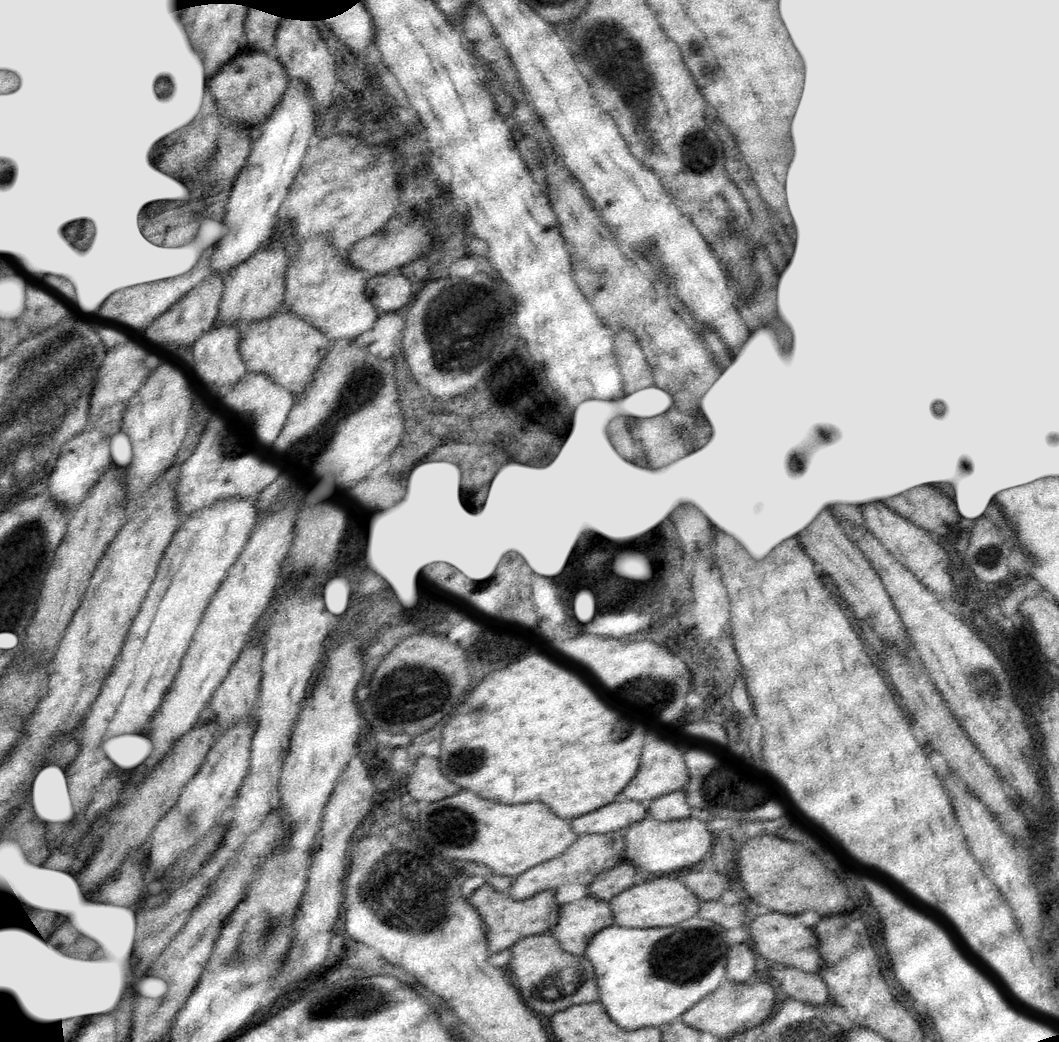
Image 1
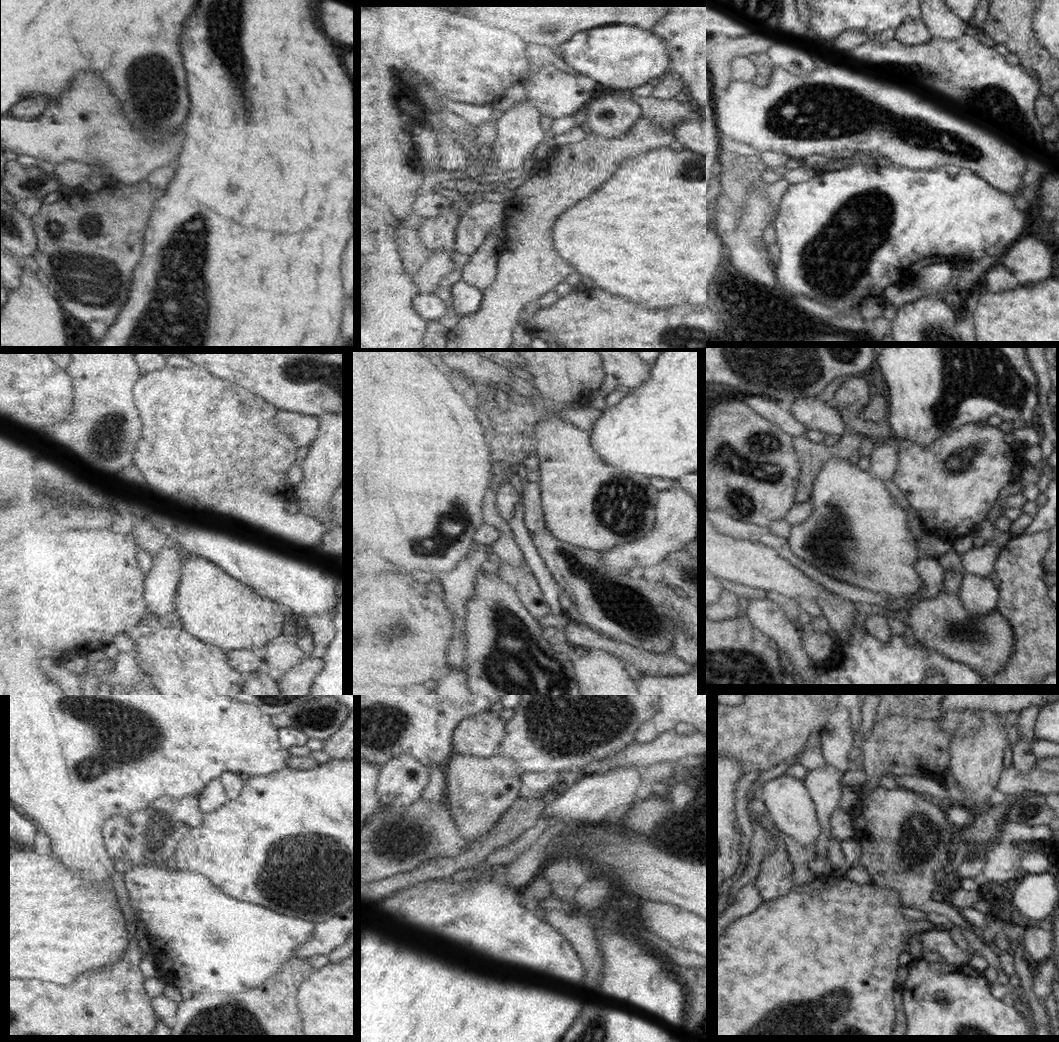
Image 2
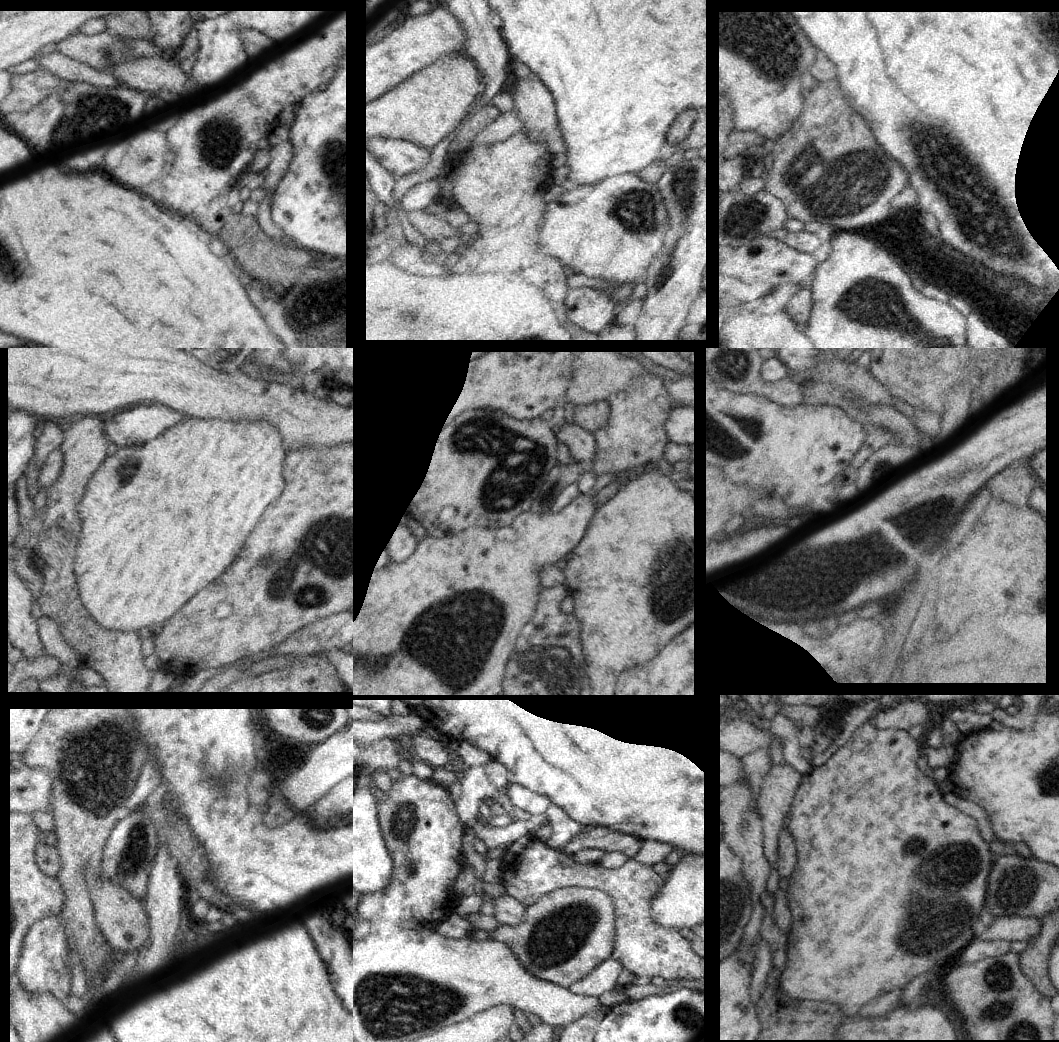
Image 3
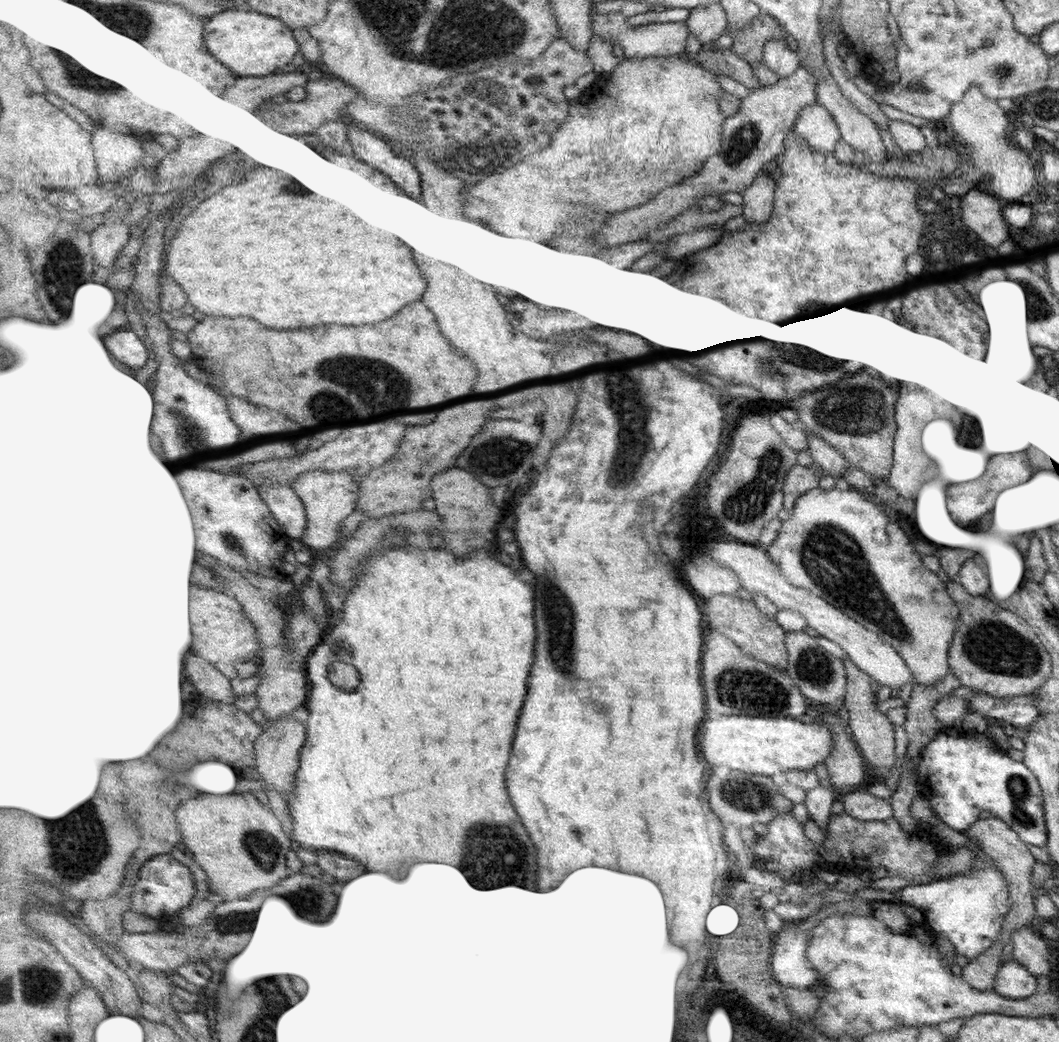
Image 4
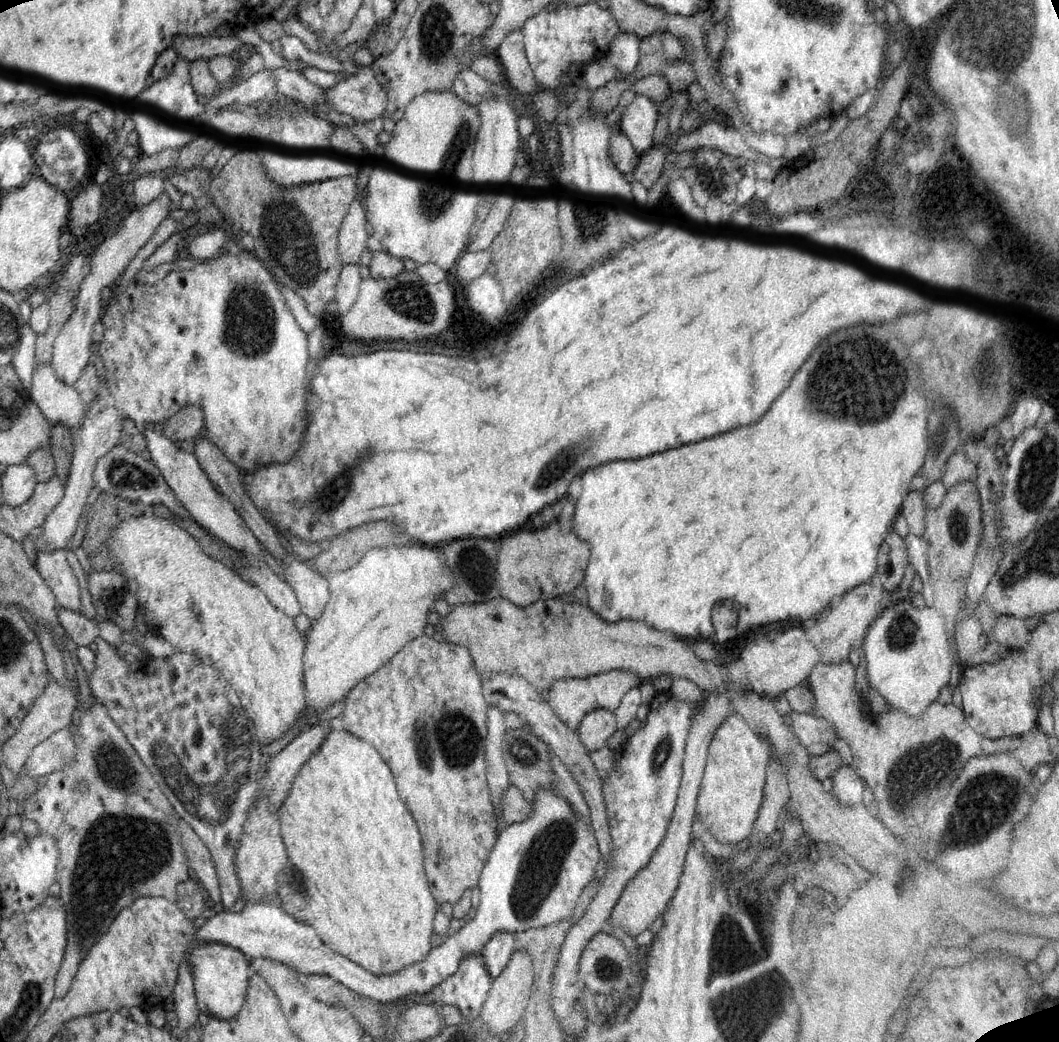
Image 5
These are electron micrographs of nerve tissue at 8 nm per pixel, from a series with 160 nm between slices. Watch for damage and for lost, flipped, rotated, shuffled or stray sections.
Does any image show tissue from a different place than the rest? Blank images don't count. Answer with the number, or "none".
1

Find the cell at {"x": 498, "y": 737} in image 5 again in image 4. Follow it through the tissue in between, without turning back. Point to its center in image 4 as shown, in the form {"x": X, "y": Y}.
{"x": 258, "y": 421}

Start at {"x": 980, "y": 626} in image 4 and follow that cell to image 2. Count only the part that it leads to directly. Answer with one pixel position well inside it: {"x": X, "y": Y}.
{"x": 942, "y": 623}

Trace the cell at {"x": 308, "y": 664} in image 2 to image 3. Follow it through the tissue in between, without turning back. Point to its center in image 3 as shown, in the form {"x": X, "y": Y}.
{"x": 535, "y": 102}

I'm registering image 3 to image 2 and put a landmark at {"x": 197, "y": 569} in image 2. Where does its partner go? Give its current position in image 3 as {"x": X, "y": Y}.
{"x": 382, "y": 104}

